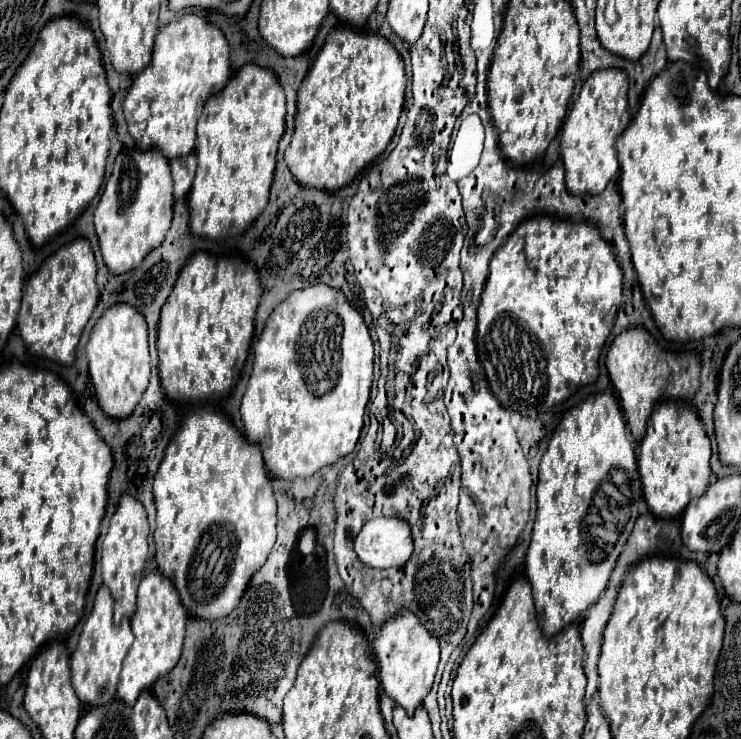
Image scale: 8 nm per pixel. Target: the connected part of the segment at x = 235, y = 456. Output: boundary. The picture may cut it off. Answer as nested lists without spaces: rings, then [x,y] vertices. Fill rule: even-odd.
[[[211,408],[189,412],[165,450],[155,474],[153,494],[157,506],[153,540],[159,572],[171,578],[191,616],[207,620],[227,616],[237,606],[251,572],[263,566],[275,544],[277,506],[271,490],[271,476],[263,464],[259,444],[249,442],[223,412]]]

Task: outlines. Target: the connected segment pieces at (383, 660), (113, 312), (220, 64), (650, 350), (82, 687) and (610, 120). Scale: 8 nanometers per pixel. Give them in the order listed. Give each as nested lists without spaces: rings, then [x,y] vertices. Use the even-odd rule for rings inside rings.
[[[401,612],[393,614],[383,630],[377,634],[373,652],[379,662],[383,692],[393,698],[395,704],[401,706],[409,716],[415,714],[415,710],[423,704],[425,696],[431,690],[439,664],[439,642],[423,626],[419,626],[419,620],[413,614]]]
[[[113,304],[91,330],[85,352],[89,360],[89,376],[103,412],[111,414],[111,418],[125,418],[131,414],[149,384],[147,322],[143,314],[139,314],[133,306]]]
[[[185,14],[157,30],[151,64],[133,78],[123,102],[129,134],[139,148],[159,148],[165,158],[177,158],[193,152],[195,126],[207,96],[217,94],[231,78],[229,44],[223,32],[201,18]]]
[[[631,326],[613,340],[605,358],[605,365],[609,370],[611,382],[617,388],[617,396],[627,416],[627,424],[637,440],[643,438],[645,424],[657,400],[669,398],[669,400],[689,402],[699,388],[701,362],[699,362],[697,352],[671,358],[667,356],[667,352],[661,352],[655,338],[643,326]]]
[[[103,584],[95,596],[93,610],[83,624],[79,644],[71,656],[71,670],[73,670],[73,688],[83,704],[89,706],[101,706],[103,702],[109,702],[115,696],[115,688],[119,682],[119,672],[123,658],[133,642],[131,622],[129,618],[115,620],[115,600],[111,598],[111,592]]]
[[[621,68],[595,70],[583,82],[579,96],[569,108],[561,126],[563,140],[561,160],[565,164],[565,182],[567,188],[571,188],[571,192],[575,194],[599,192],[617,174],[619,162],[613,142],[631,120],[631,114],[627,110],[627,88],[629,78]]]

